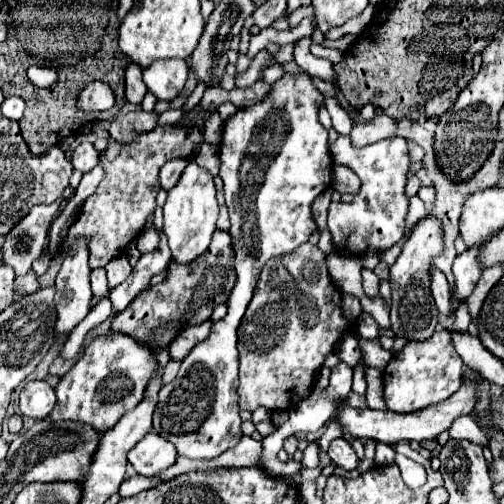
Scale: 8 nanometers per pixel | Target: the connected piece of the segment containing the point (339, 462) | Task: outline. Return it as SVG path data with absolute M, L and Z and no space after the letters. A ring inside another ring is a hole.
M343 437L331 441L331 447L329 447L327 455L331 457L331 461L333 461L337 467L343 467L343 469L347 469L347 471L349 471L349 469L355 469L357 463L359 463L359 459L357 459L351 443L349 443L347 439L343 439Z

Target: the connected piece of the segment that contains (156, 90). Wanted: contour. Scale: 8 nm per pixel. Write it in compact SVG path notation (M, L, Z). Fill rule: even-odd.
M161 59L153 61L147 69L143 69L143 81L157 99L171 101L183 91L187 71L189 71L187 61Z

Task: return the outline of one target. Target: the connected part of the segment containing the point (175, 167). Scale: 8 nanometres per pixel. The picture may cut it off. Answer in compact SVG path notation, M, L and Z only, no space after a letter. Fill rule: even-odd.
M177 157L177 159L167 161L167 165L163 165L163 169L159 171L159 179L163 183L163 189L171 189L179 181L179 177L181 177L187 163L189 163L189 159Z

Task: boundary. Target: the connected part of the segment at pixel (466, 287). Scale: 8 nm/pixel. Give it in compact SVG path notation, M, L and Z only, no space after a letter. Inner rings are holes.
M465 249L453 263L455 299L467 299L479 281L485 265L479 265L479 249Z

